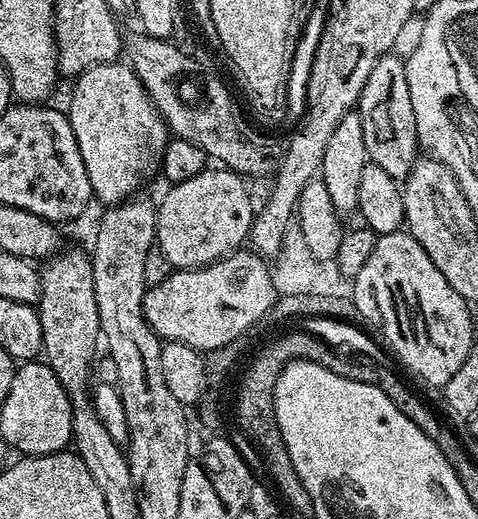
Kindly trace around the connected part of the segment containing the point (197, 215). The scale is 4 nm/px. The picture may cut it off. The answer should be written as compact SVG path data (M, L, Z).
M223 166L212 167L194 174L194 178L186 182L171 185L164 201L159 201L155 247L172 263L173 269L205 268L215 260L232 255L243 245L240 243L248 240L254 204L252 208L248 188L244 185L247 183Z

